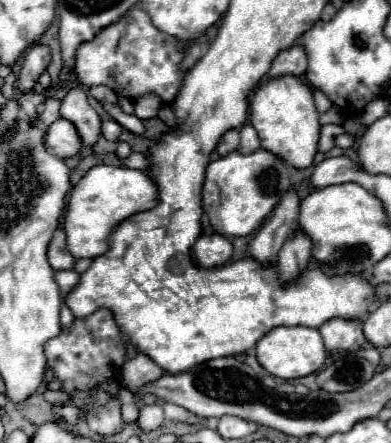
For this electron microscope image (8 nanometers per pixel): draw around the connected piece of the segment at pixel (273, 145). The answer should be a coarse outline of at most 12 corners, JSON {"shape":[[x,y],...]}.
{"shape":[[296,76],[262,82],[250,124],[294,168],[318,150],[318,110]]}

